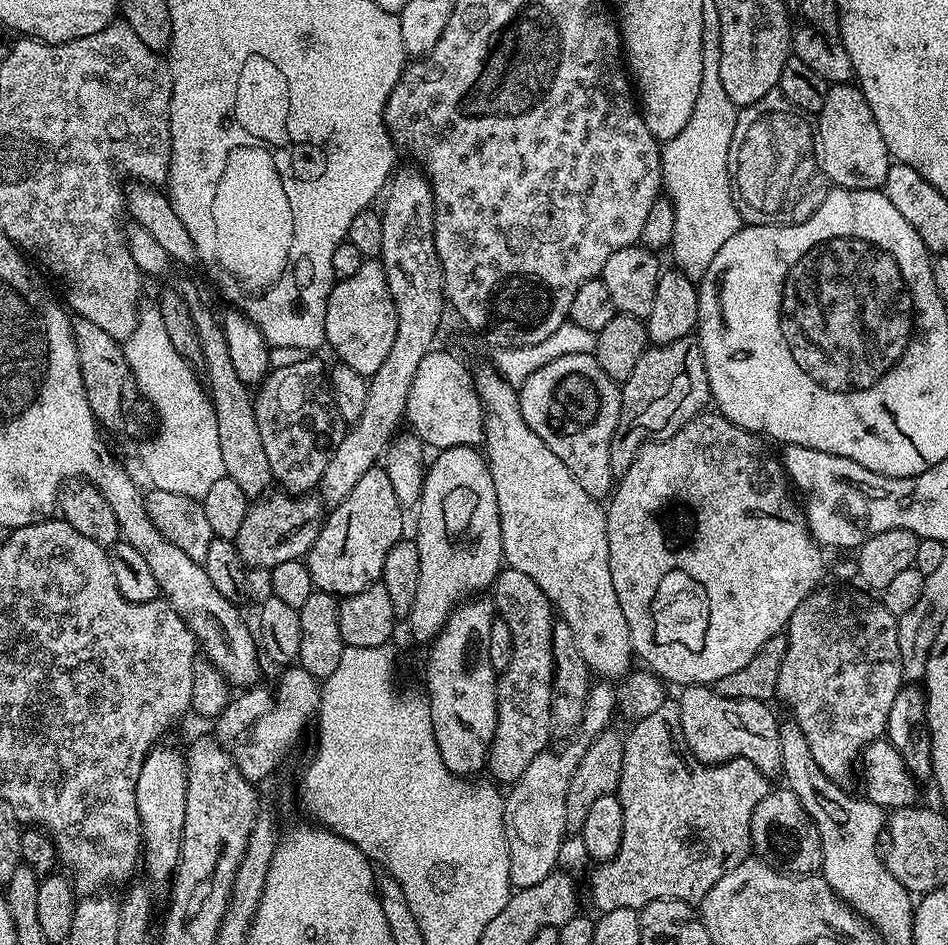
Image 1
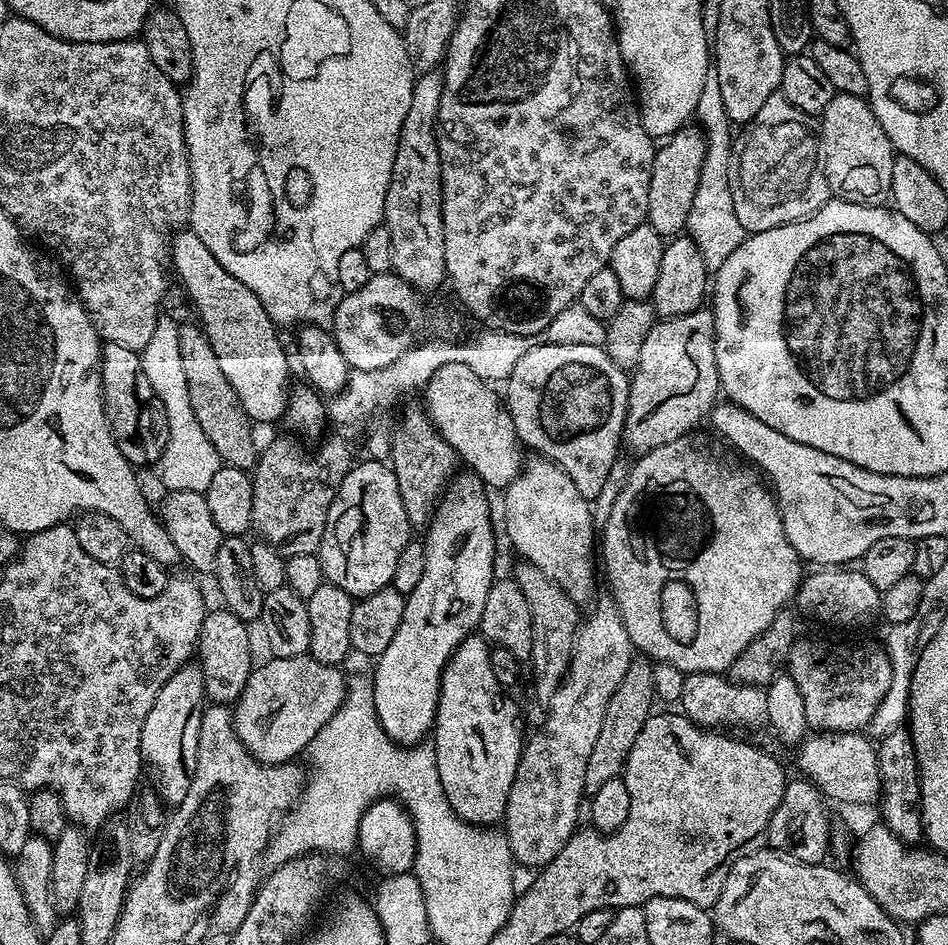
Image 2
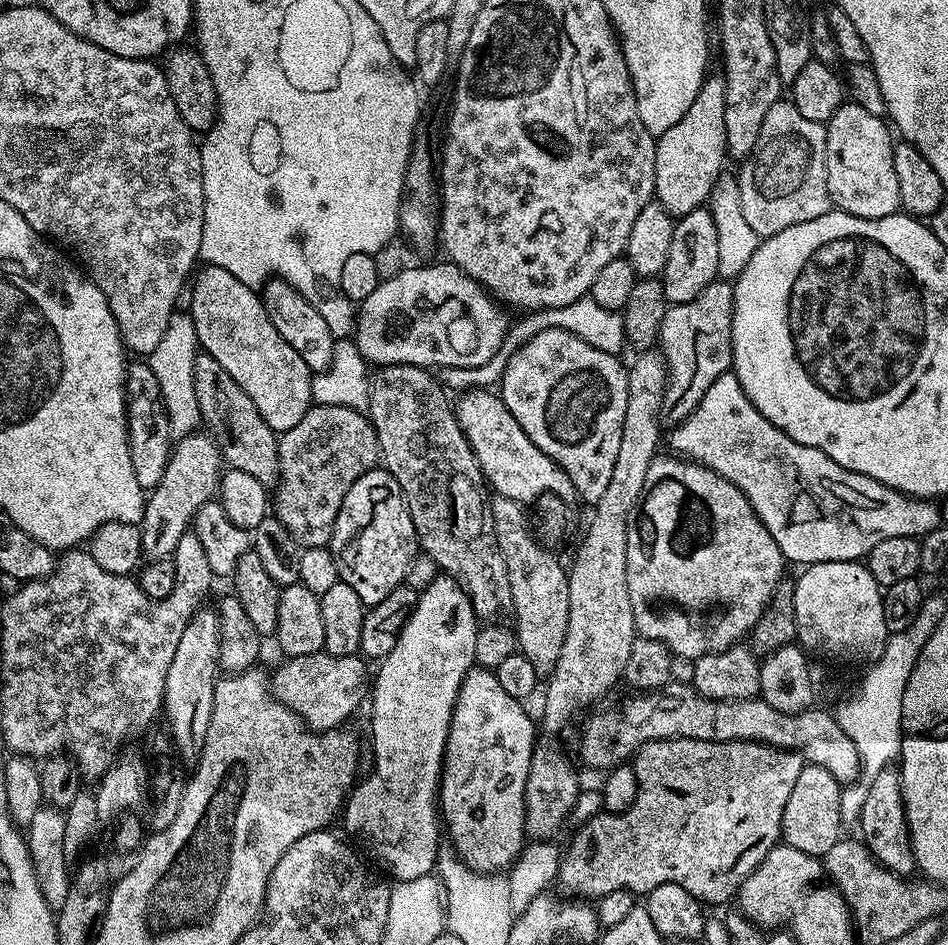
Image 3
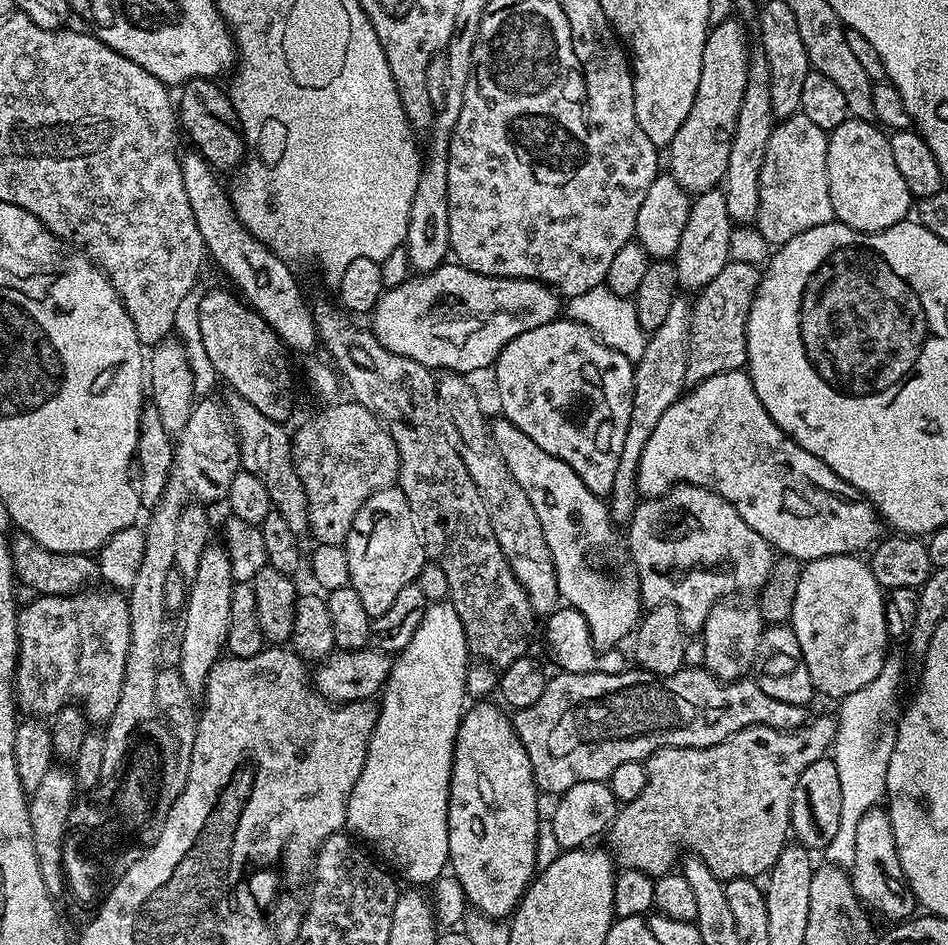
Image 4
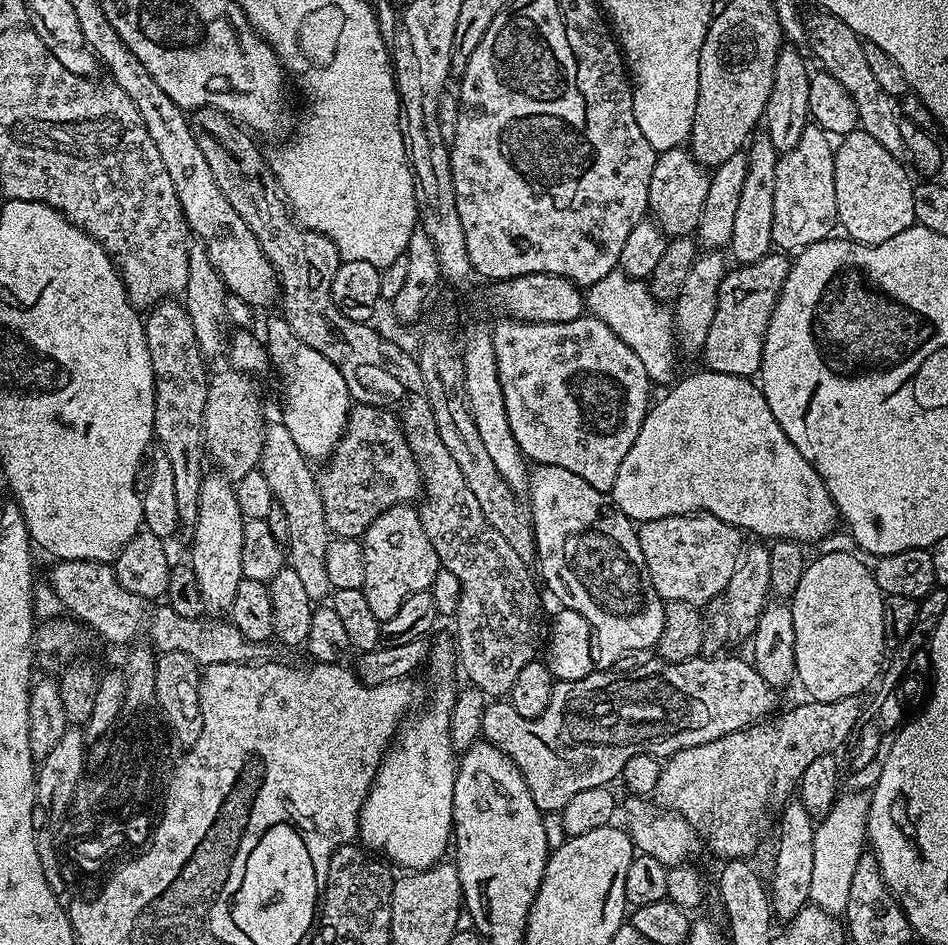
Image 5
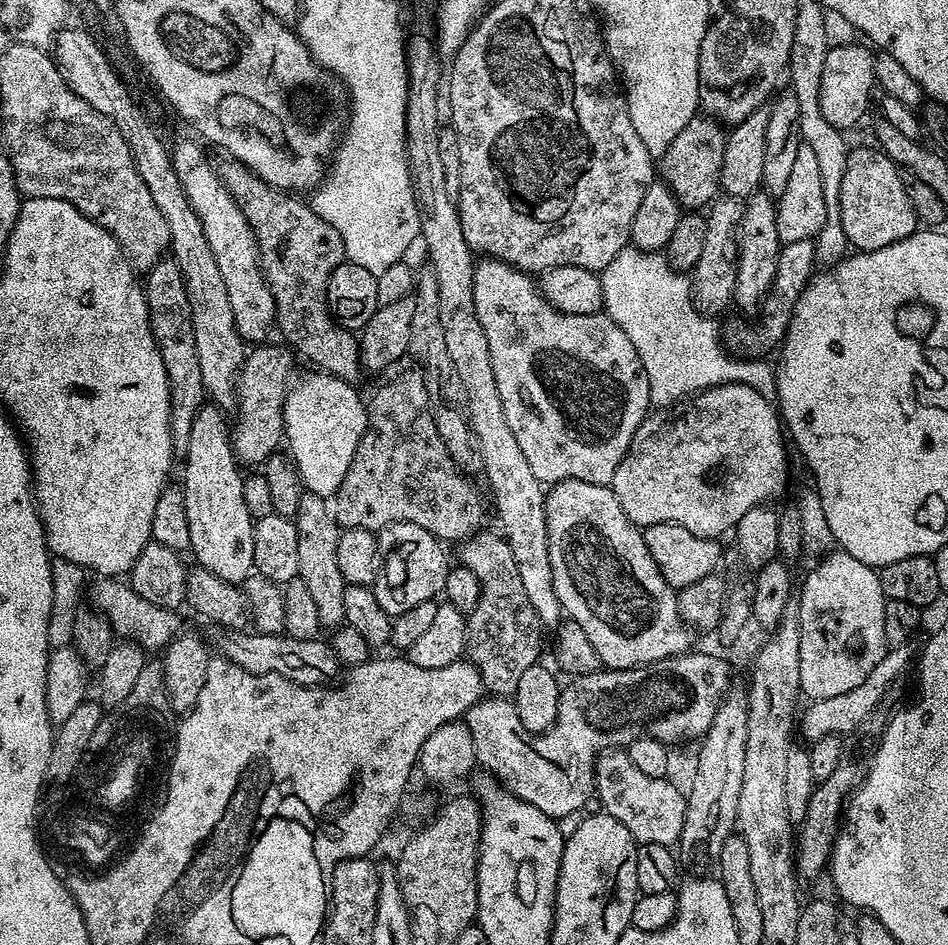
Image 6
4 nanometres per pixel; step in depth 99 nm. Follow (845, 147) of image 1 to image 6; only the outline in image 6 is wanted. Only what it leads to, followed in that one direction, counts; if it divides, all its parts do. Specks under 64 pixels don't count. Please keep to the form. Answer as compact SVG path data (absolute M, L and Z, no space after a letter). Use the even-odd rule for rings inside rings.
M871 147L849 151L841 186L842 229L849 245L861 252L882 250L882 246L905 240L918 228L901 169L879 147Z

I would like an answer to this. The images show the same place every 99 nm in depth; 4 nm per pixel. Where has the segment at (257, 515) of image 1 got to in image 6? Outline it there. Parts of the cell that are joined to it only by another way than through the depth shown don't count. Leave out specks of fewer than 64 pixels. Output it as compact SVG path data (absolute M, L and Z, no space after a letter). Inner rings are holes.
M420 370L416 372L400 372L393 380L388 380L376 393L372 396L372 401L367 401L368 428L365 430L364 436L358 442L356 453L353 461L350 462L350 468L346 471L346 476L342 480L342 484L337 490L334 497L334 511L336 513L336 522L341 529L346 528L365 528L371 532L379 533L381 528L397 524L398 522L410 522L422 526L422 530L426 530L431 536L436 537L441 542L447 540L456 540L455 542L463 542L475 536L477 532L485 527L484 524L484 500L480 497L480 492L467 480L465 473L454 462L454 458L450 458L450 454L446 450L446 442L442 442L442 434L438 434L438 426L434 426L434 418L432 411L428 405L428 391L426 390L426 382L424 381L424 373Z

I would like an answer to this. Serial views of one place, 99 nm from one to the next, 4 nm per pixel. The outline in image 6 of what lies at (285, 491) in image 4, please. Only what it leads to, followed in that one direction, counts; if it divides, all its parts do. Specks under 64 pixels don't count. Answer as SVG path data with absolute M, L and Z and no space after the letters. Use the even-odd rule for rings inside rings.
M305 491L300 499L300 510L294 517L296 529L298 530L298 570L299 579L306 582L310 594L318 609L318 618L325 629L335 630L344 623L344 611L346 606L342 603L342 594L346 587L342 578L342 570L338 570L338 538L342 531L336 522L336 513L330 507L329 501L321 496L316 496L310 491Z

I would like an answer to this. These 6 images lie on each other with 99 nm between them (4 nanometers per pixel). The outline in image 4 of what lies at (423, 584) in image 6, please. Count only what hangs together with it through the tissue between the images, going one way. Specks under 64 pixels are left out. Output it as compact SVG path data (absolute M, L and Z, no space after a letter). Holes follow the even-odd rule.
M398 486L383 488L366 498L342 547L350 566L348 583L358 594L358 598L362 598L366 614L373 618L390 610L398 593L404 587L416 583L418 574L426 563L424 542L416 529L416 520L404 492Z

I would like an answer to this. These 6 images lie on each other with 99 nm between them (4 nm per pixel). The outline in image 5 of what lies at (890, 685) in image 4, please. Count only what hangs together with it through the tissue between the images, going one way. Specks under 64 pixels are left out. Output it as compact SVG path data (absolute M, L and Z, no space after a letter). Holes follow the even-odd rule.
M846 790L837 797L830 816L815 827L813 877L809 901L835 916L843 915L849 904L850 883L866 844L867 816L871 804L867 791Z

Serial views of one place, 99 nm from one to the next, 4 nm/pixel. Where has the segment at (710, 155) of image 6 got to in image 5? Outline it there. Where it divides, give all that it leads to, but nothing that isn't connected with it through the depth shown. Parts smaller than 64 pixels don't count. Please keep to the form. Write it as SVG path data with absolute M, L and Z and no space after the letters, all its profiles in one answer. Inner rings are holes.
M683 147L671 148L659 153L654 166L654 174L650 174L650 194L648 195L648 212L655 220L656 227L665 237L692 236L702 216L702 205L708 193L709 173L692 158L691 151Z

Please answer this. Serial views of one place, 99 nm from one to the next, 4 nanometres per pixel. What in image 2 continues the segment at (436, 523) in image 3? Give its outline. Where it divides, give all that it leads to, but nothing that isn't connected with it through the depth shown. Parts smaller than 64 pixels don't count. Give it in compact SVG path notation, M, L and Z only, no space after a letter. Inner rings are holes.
M417 410L400 424L392 442L390 467L398 478L398 490L404 499L408 520L413 526L427 525L436 510L436 505L444 489L457 475L458 457L456 451L442 438L442 434L423 411Z

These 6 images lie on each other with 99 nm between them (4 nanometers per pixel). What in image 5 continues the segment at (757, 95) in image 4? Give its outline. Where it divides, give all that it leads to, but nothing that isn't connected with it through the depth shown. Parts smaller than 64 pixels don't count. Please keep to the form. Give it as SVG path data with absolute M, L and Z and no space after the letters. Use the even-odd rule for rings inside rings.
M760 130L749 139L746 145L748 165L742 178L742 186L738 194L738 210L734 213L734 230L730 241L732 256L737 265L753 264L769 255L773 247L773 192L774 170L778 153L768 137L767 131Z

